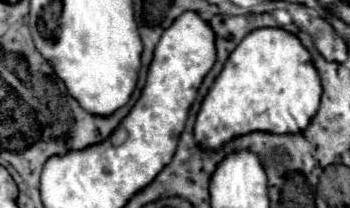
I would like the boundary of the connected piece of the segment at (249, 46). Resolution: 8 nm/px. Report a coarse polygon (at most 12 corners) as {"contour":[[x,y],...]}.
{"contour":[[251,31],[195,121],[201,149],[303,131],[321,77],[301,39]]}

